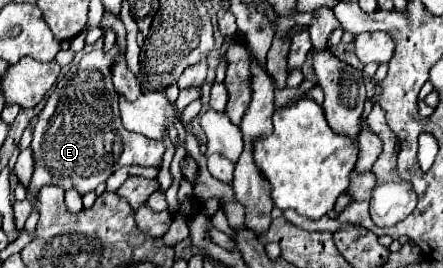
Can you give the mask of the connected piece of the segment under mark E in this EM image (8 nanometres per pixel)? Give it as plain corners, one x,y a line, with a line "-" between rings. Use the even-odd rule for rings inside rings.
117,47
111,51
91,51
65,73
55,85
43,111
37,117
33,131
35,173
31,191
37,195
43,185
61,185
63,189
77,189
81,195
95,191
111,173
125,165
161,167
163,143
131,133
123,127
119,117
119,95
111,83
109,65
117,57

